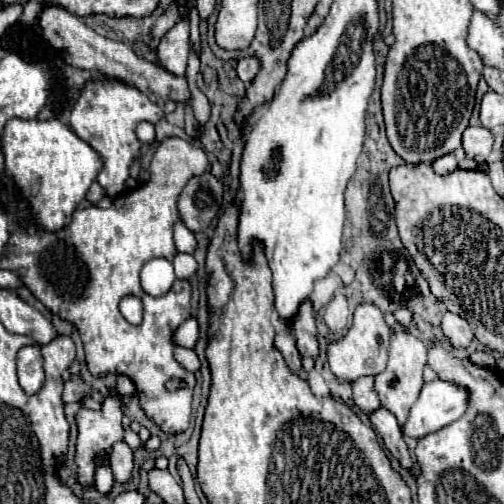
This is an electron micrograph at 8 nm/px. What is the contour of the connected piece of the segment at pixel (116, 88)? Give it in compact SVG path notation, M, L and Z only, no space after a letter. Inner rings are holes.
M118 80L108 82L90 82L86 84L82 96L72 108L68 126L82 138L84 142L90 142L94 150L98 150L102 158L102 170L96 176L96 182L106 190L106 196L116 198L124 192L124 184L130 178L130 166L140 156L140 142L136 136L138 122L150 122L156 124L164 116L162 108L154 102L150 102L142 92L138 92L132 86L126 86Z

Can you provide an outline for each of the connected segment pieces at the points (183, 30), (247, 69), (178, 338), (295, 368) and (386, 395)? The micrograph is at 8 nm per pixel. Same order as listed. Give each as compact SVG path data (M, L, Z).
M180 20L162 38L162 42L158 46L158 64L164 70L168 70L168 72L172 72L176 76L184 76L186 60L188 60L188 48L190 48L188 20Z
M240 58L236 64L236 72L242 82L252 82L254 76L258 74L258 68L260 68L260 64L256 58Z
M190 318L176 330L174 342L184 348L194 348L196 340L198 340L198 322L194 318Z
M288 330L276 332L274 346L276 346L276 350L284 356L286 364L288 364L288 368L290 368L292 372L300 372L300 370L302 370L302 366L300 366L300 354L298 354L298 350L296 350L296 346L294 346L294 336L292 336Z
M398 330L390 336L390 348L388 348L388 366L382 374L376 376L376 392L380 396L380 402L386 410L390 410L398 424L402 426L408 418L410 406L416 402L420 388L424 384L424 366L428 360L428 348L416 338L412 336L408 330Z

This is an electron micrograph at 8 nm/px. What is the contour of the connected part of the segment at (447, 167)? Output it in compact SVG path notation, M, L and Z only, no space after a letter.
M446 154L446 156L438 158L438 160L434 160L434 162L432 162L432 168L434 168L438 174L450 174L450 172L454 172L454 170L458 168L458 160L456 160L454 154Z

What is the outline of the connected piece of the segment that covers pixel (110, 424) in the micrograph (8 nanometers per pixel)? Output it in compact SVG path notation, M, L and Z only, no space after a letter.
M114 388L114 396L106 396L102 402L102 410L100 412L92 412L92 418L78 418L76 414L76 422L78 422L78 442L76 442L76 462L78 462L78 472L80 472L80 482L82 484L92 484L94 482L94 458L100 450L110 452L112 444L122 440L124 432L122 432L122 416L124 416L124 408L122 408L122 398Z

